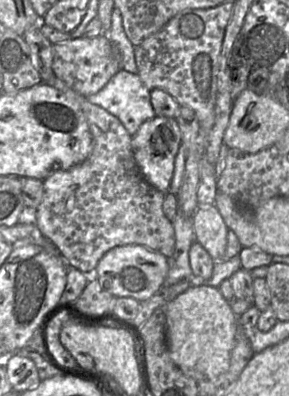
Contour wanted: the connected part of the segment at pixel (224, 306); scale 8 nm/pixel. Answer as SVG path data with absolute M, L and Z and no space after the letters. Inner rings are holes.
M193 285L165 304L166 344L171 359L187 376L215 379L228 371L237 331L237 319L218 287Z

